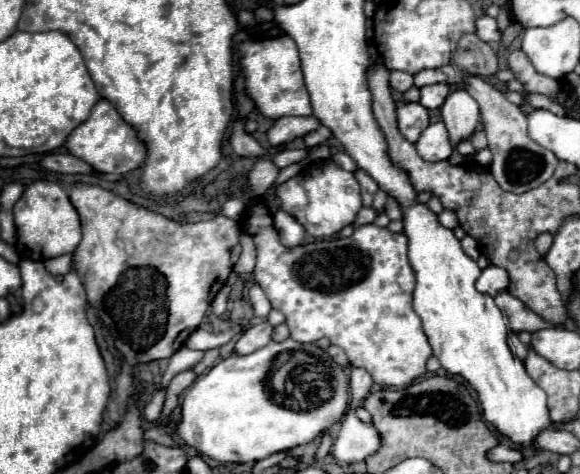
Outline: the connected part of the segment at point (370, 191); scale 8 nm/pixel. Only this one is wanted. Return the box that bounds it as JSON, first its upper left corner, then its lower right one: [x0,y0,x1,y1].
[355,170,377,206]

